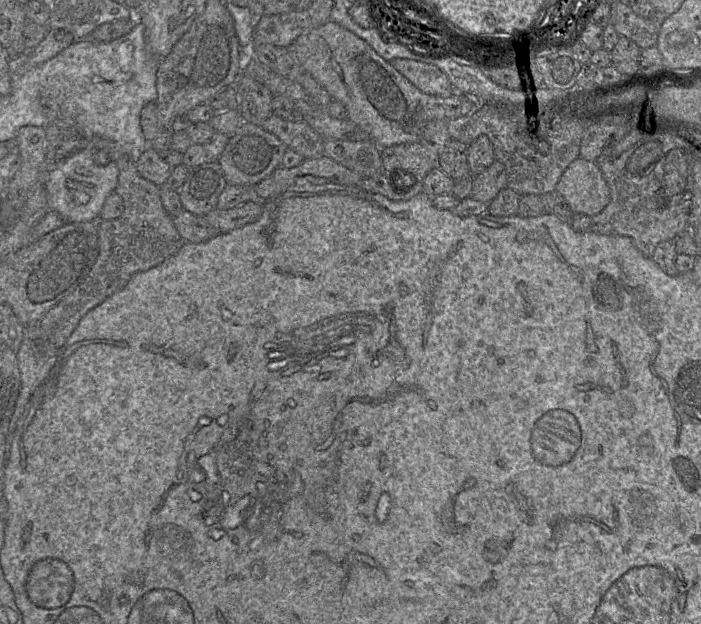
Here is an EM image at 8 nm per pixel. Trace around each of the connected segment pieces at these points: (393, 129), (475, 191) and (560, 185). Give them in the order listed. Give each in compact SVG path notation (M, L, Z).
M334 21L310 30L298 37L289 47L302 73L309 74L347 110L347 118L364 130L379 148L418 142L423 127L432 120L451 120L473 112L478 103L470 96L455 92L448 97L426 94L383 59L366 41Z
M495 159L489 167L474 176L470 197L484 204L489 204L505 187L507 187L505 167Z
M578 157L561 175L555 189L574 214L594 216L610 202L610 189L595 161Z

